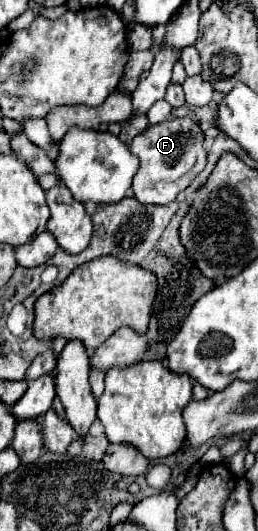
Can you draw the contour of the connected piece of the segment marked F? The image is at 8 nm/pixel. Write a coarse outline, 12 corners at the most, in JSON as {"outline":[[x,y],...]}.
{"outline":[[173,118],[137,134],[133,194],[169,204],[205,168],[203,132]]}

